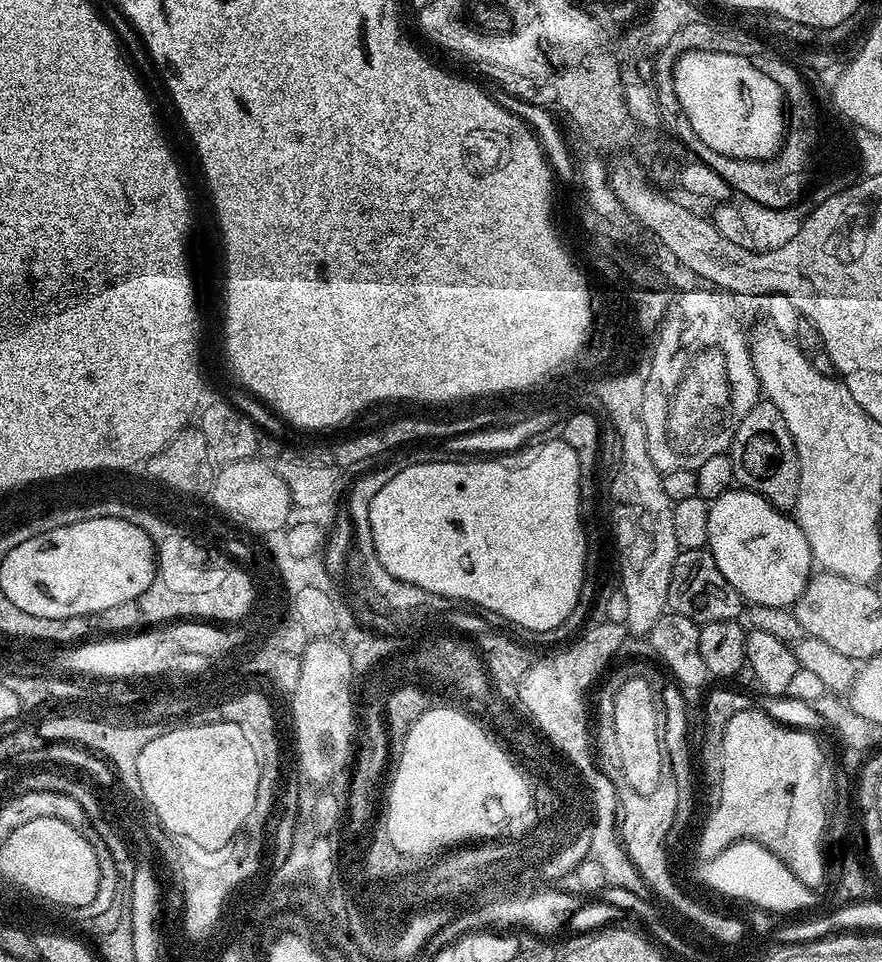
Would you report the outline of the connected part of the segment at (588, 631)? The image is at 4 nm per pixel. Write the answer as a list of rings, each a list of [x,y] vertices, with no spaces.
[[[609,620],[599,623],[594,625],[593,628],[585,627],[567,645],[569,648],[565,652],[556,652],[553,656],[542,657],[541,660],[533,659],[524,672],[525,676],[528,677],[528,680],[524,680],[524,688],[516,688],[514,693],[515,699],[520,699],[521,706],[532,715],[533,722],[540,727],[539,735],[544,740],[552,736],[548,744],[553,749],[564,748],[564,752],[568,752],[568,756],[572,756],[572,761],[576,762],[584,770],[594,764],[593,745],[590,743],[590,724],[588,728],[588,710],[590,714],[588,691],[591,690],[592,683],[596,679],[595,684],[601,679],[600,671],[605,667],[604,672],[613,663],[611,660],[615,658],[616,651],[623,646],[624,639],[629,639],[630,636],[627,627],[623,624],[615,624]]]

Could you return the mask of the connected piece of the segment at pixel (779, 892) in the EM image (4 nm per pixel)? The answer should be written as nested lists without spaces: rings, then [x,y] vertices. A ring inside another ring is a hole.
[[[753,840],[736,841],[703,863],[700,878],[710,889],[770,912],[802,910],[812,905],[816,896],[813,889],[794,878],[793,872],[774,853]]]

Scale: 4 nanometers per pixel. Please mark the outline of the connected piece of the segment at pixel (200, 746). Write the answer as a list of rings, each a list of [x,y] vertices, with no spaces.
[[[237,724],[186,725],[174,727],[148,742],[146,746],[142,746],[142,750],[138,754],[138,777],[139,781],[142,782],[143,799],[147,801],[148,807],[156,813],[157,818],[163,824],[165,833],[172,836],[178,832],[188,833],[188,837],[192,839],[193,845],[197,849],[217,850],[220,847],[225,847],[234,838],[234,834],[238,834],[238,830],[246,825],[250,810],[254,806],[254,800],[258,794],[258,758],[254,758],[254,750],[250,746],[250,741],[247,740],[246,734],[242,734],[242,730]]]

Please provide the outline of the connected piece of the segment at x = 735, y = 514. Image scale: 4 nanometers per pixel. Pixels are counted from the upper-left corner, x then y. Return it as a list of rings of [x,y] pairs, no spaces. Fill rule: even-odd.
[[[739,486],[711,501],[708,517],[710,526],[706,547],[714,562],[718,562],[718,570],[722,570],[726,582],[730,582],[734,590],[738,590],[741,601],[758,607],[791,609],[814,572],[812,551],[806,542],[806,534],[795,519],[787,511],[776,508],[760,494]]]

